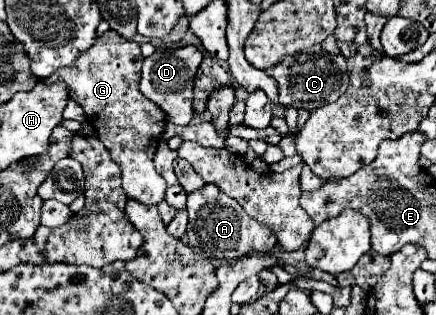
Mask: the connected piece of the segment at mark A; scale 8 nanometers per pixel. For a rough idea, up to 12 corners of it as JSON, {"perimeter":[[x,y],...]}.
{"perimeter":[[217,185],[189,193],[189,245],[233,261],[271,251],[271,229]]}

